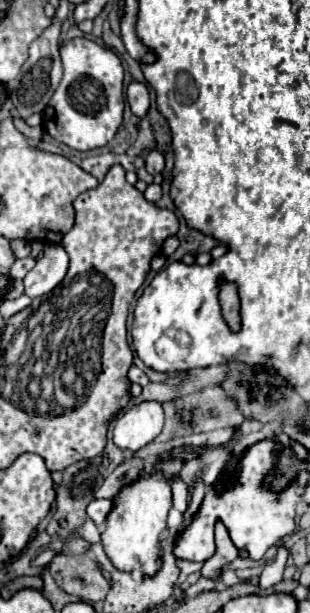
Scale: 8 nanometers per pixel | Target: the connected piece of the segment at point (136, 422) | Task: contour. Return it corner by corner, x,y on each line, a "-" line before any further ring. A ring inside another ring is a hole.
144,401
116,419
112,441
122,451
138,451
154,441
164,427
162,405

